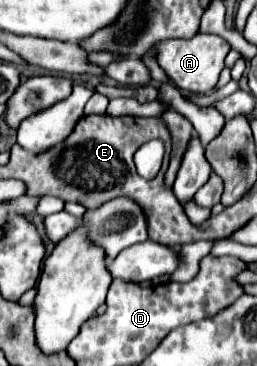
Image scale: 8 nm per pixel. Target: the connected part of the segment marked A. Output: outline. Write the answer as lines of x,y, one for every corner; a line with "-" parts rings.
197,33
193,39
167,39
155,45
155,59
167,77
183,91
191,93
209,93
219,81
219,73
225,67
225,57
231,45
219,35

